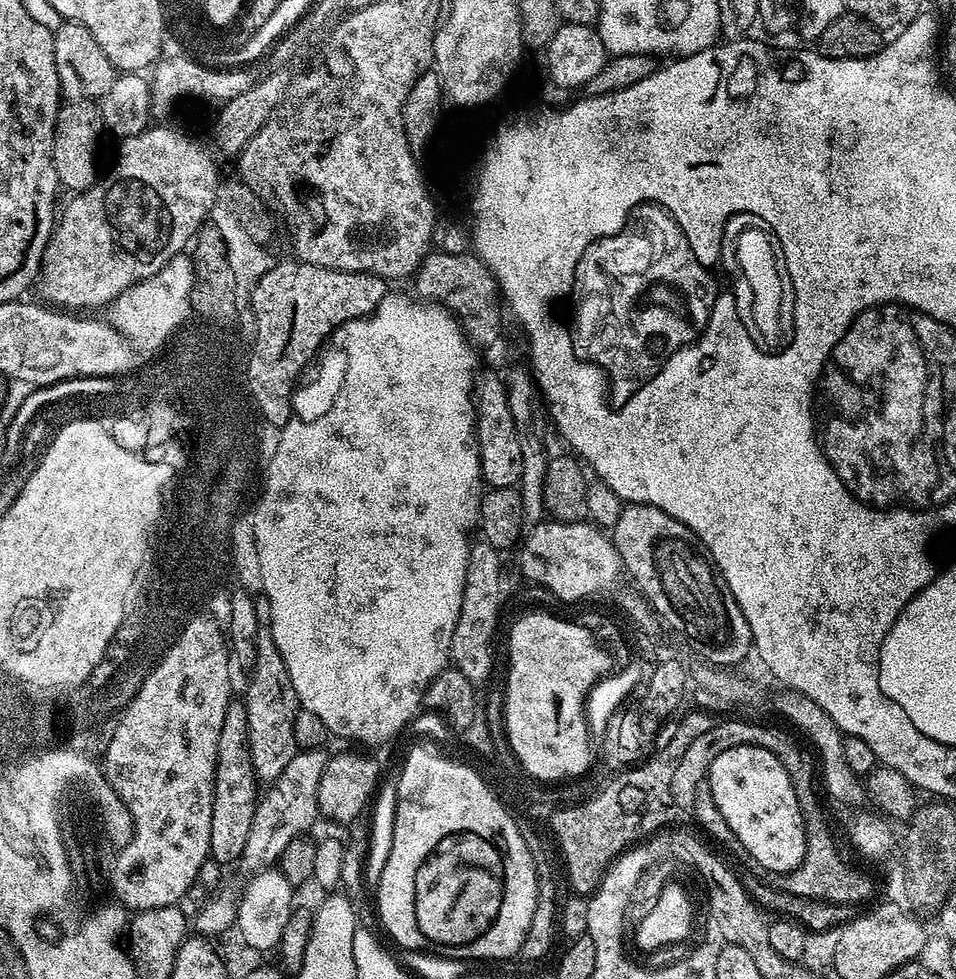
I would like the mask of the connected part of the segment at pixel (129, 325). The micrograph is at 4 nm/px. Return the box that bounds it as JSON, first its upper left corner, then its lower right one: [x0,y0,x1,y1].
[107,254,195,352]

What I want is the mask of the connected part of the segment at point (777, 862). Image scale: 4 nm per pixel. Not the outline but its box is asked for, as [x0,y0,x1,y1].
[706,744,806,873]

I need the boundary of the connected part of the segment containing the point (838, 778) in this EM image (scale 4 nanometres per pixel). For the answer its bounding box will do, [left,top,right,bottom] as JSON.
[776,690,866,805]

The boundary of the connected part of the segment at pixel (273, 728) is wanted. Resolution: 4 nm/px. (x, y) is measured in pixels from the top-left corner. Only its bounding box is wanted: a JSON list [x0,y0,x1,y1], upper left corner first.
[242,600,298,774]

